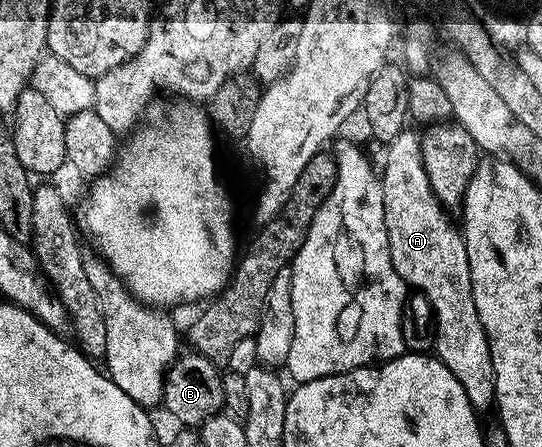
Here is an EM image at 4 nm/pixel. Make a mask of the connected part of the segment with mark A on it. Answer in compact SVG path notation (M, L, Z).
M401 131L386 149L387 161L381 168L385 230L393 270L414 291L423 293L435 318L434 355L449 366L449 374L465 386L469 402L476 410L491 408L495 402L495 375L491 351L477 306L473 302L472 276L463 233L450 220L448 209L440 204L429 186L429 176L421 158L419 136Z

